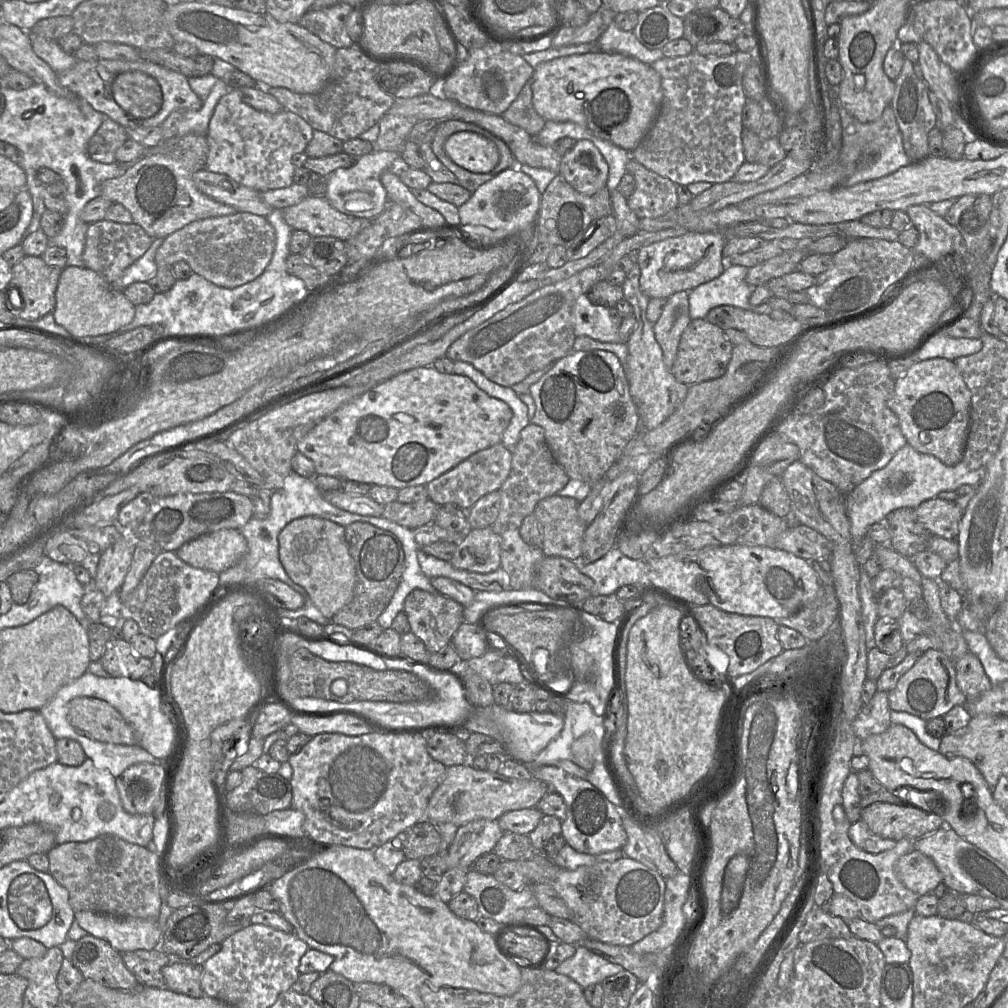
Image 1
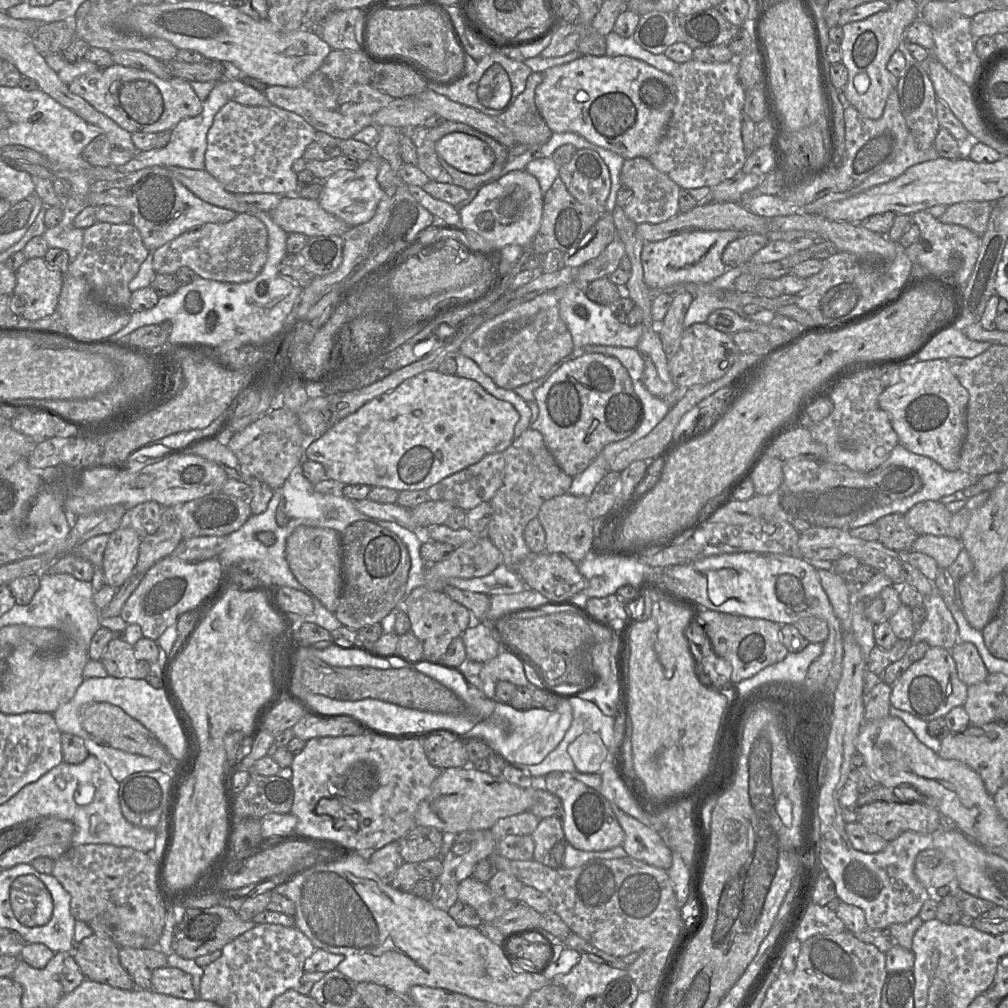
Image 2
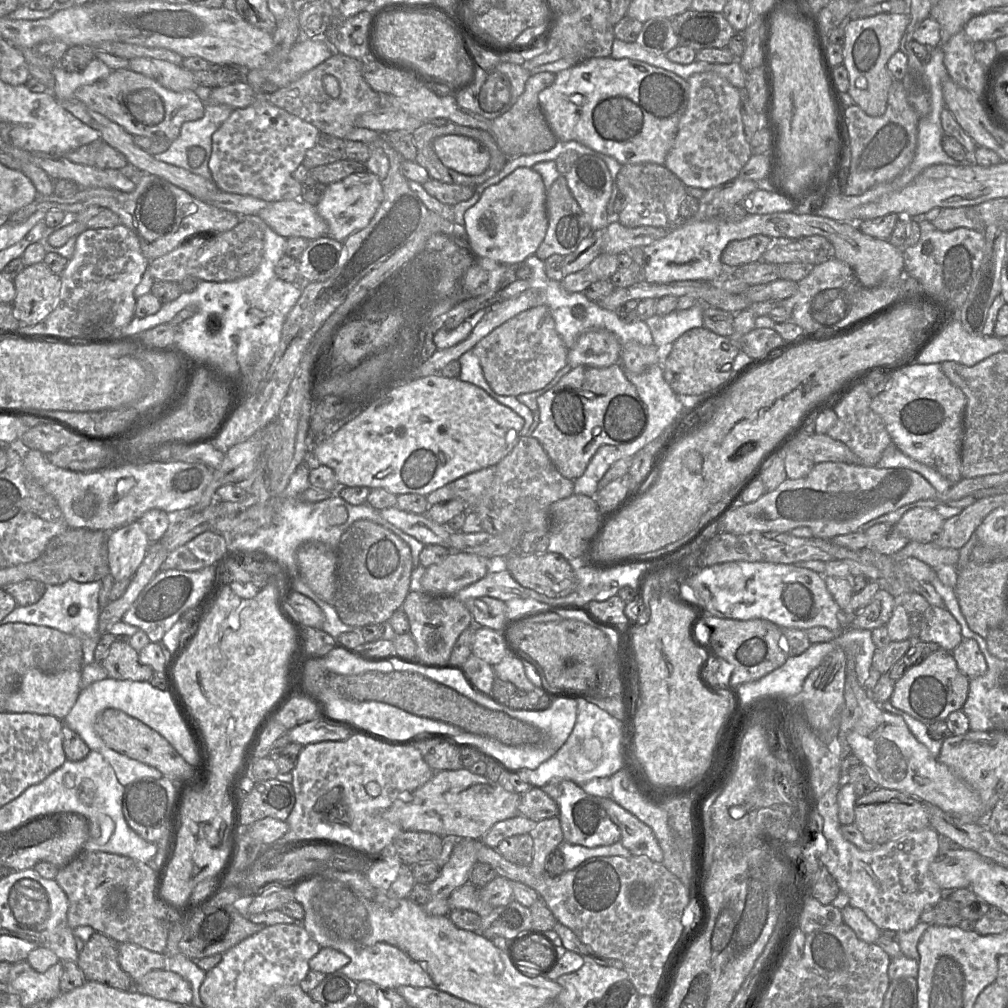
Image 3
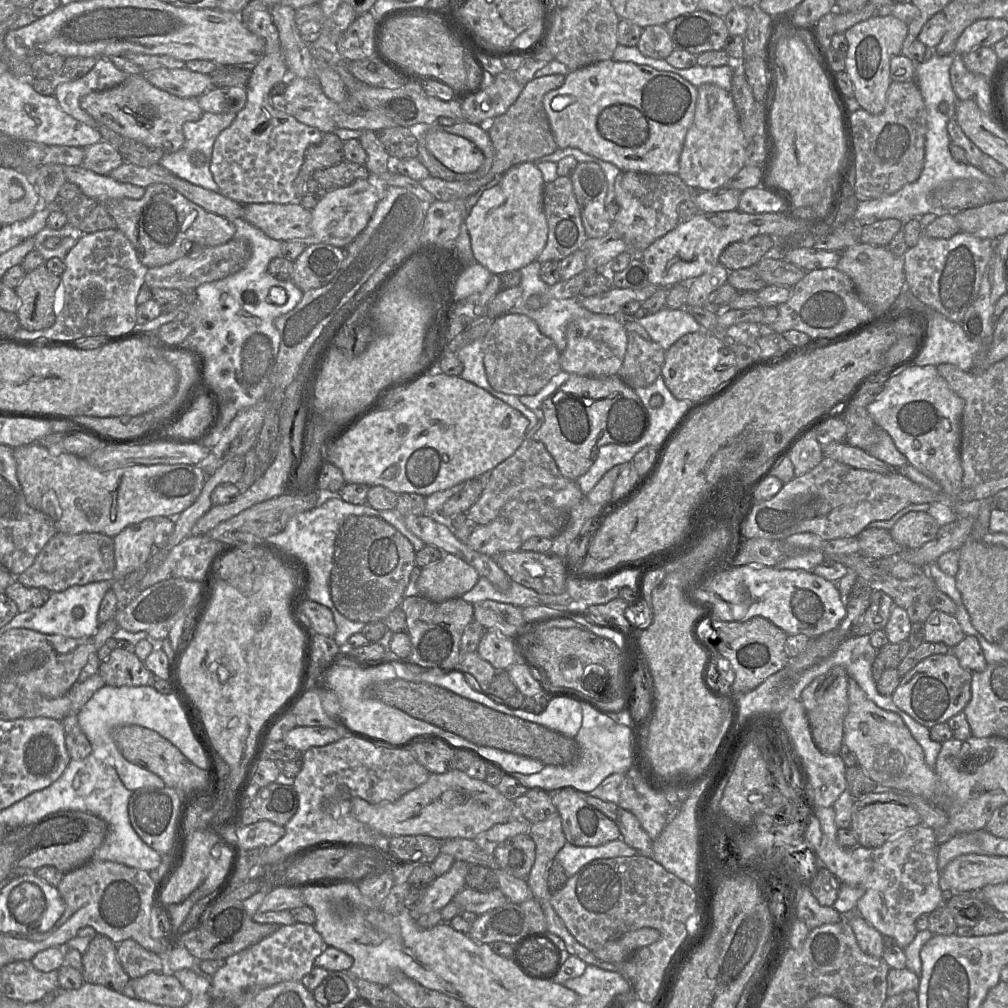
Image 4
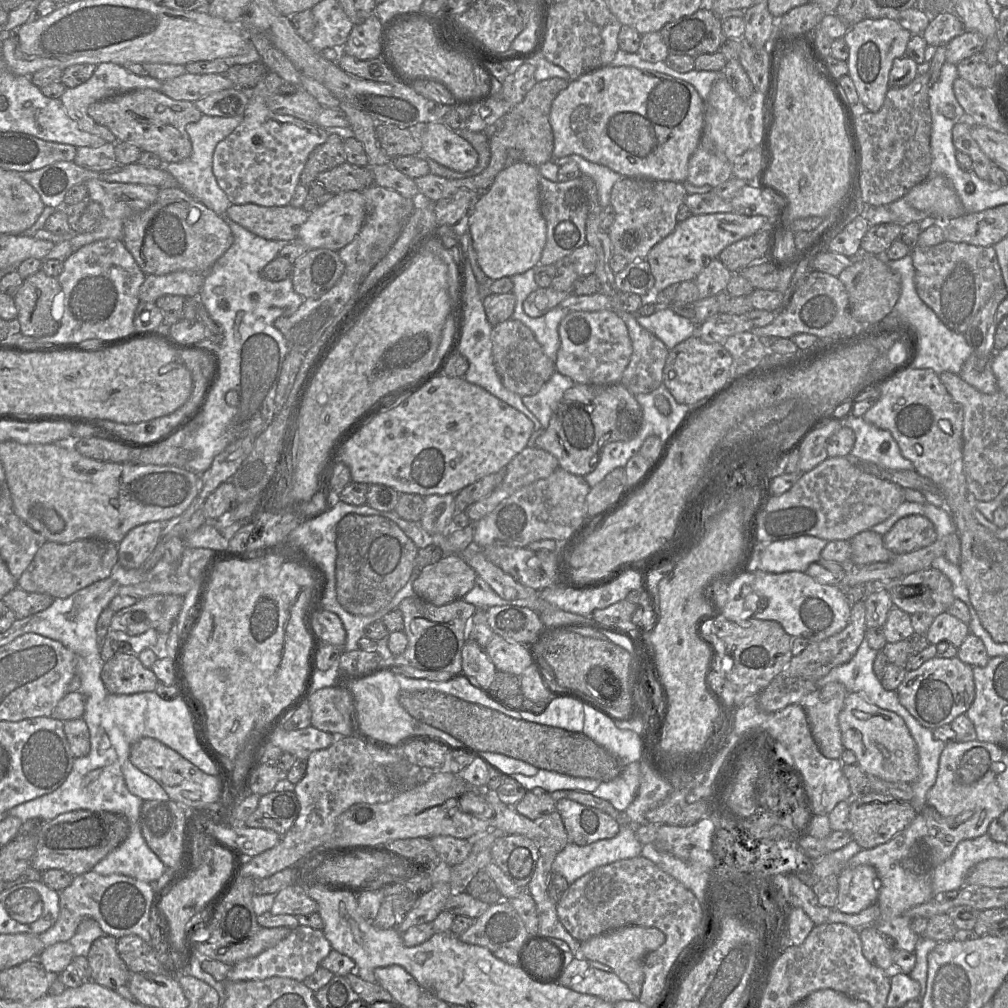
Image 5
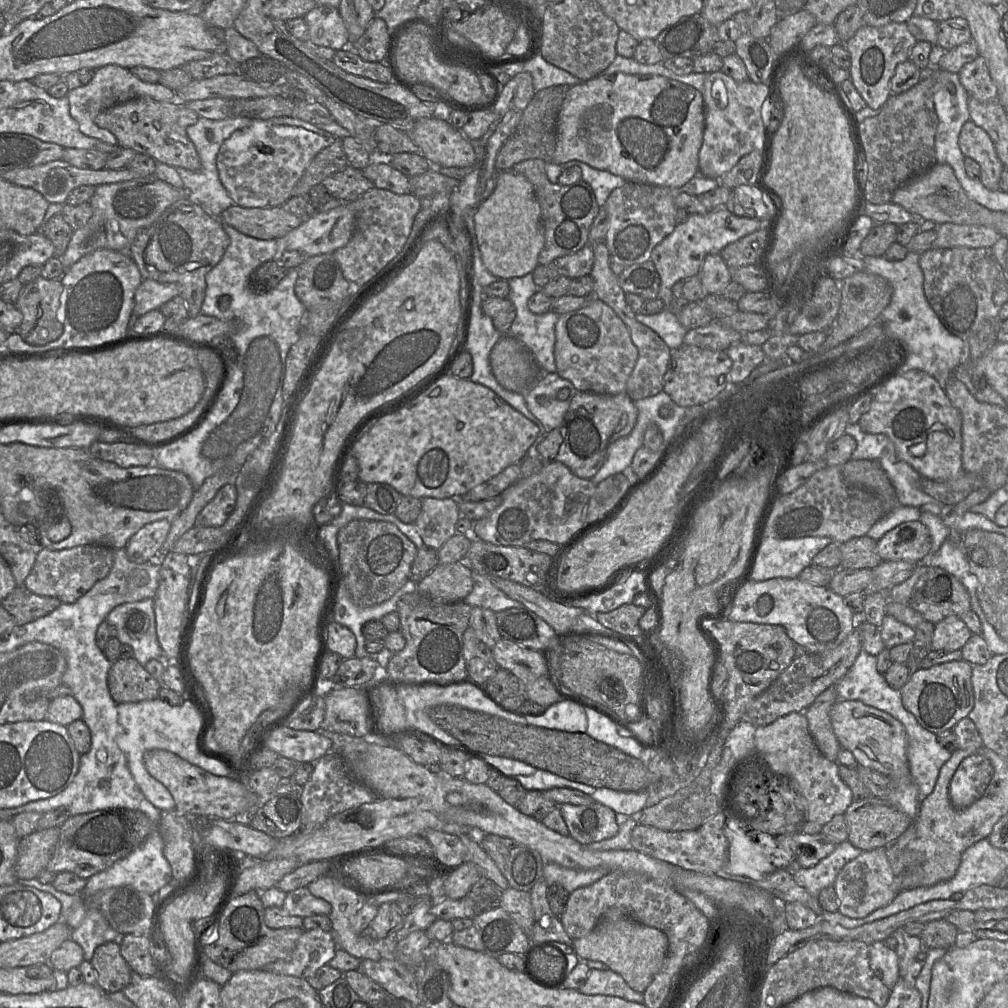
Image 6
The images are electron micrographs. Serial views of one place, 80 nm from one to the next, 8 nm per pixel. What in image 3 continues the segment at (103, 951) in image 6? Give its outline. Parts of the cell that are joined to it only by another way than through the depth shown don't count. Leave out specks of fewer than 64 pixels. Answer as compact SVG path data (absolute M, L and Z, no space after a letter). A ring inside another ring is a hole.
M95 932L85 942L76 962L87 981L96 981L121 991L134 984L118 962L118 945L112 938Z

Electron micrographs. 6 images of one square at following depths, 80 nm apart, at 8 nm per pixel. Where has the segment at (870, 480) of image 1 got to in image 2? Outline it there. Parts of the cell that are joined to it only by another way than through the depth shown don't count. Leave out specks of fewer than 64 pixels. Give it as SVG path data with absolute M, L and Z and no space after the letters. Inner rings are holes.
M900 443L891 451L889 457L879 467L869 471L869 473L877 474L878 472L890 466L904 466L906 468L915 470L918 473L922 482L921 489L909 497L893 501L889 505L875 508L864 513L862 516L854 520L849 525L849 530L874 524L877 520L889 514L900 513L904 515L914 505L920 502L929 501L929 500L940 501L940 499L944 496L951 495L957 491L962 491L963 489L971 485L977 484L982 477L982 476L975 476L968 474L960 469L956 471L947 471L933 459L912 453Z

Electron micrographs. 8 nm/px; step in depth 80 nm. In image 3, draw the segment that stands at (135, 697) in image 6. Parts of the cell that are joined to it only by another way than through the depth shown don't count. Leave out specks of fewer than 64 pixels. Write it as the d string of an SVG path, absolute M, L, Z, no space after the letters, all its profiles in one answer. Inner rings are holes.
M114 641L100 664L115 680L149 682L154 673L150 666L139 662L138 652L128 642Z

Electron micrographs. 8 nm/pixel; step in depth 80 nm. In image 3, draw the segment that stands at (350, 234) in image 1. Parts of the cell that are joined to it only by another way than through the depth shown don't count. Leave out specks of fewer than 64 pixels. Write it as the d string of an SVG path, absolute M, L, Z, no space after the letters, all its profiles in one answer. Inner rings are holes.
M300 199L269 202L257 215L278 235L303 237L308 240L317 239L328 234L326 221L318 214L316 207Z

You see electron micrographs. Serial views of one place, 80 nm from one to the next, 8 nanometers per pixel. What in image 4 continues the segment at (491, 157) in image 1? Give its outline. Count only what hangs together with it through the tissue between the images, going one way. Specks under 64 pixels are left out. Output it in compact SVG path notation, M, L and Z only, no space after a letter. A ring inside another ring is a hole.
M443 130L427 132L426 148L446 168L459 174L475 172L484 162L482 151L473 142Z

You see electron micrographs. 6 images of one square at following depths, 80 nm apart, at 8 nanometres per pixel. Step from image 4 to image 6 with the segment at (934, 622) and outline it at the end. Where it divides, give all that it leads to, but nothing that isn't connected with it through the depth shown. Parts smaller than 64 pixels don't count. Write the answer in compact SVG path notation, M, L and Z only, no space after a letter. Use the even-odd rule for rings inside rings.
M960 618L943 620L934 624L932 649L941 651L961 650L972 632Z

